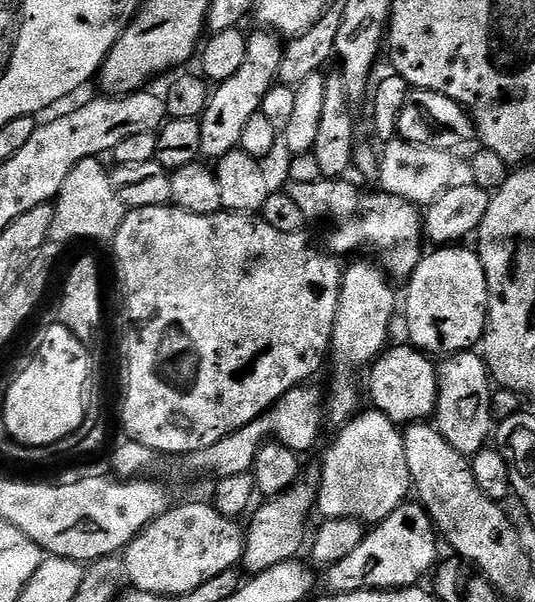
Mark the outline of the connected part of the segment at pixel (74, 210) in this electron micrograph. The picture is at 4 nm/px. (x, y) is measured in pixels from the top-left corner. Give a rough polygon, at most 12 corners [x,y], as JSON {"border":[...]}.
{"border":[[104,162],[61,186],[49,239],[112,240],[126,208]]}

